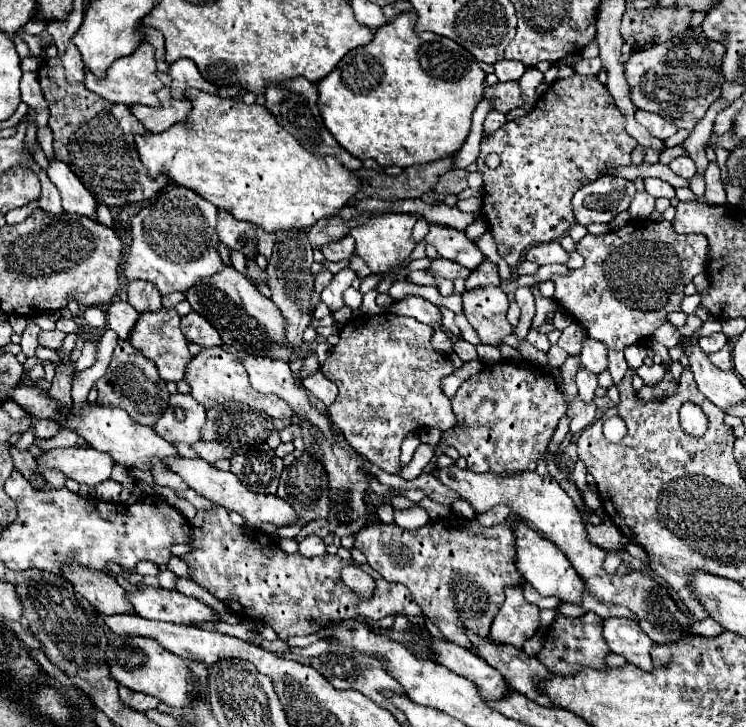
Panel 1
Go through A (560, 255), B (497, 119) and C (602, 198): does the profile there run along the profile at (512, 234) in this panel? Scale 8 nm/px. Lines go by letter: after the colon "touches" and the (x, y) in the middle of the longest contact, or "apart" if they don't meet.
A: touches (538, 244)
B: touches (495, 131)
C: touches (580, 188)

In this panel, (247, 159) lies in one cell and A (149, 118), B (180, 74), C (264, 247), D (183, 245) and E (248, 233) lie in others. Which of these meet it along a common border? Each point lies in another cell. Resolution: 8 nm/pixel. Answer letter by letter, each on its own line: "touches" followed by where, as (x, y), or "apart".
A: touches (178, 122)
B: touches (188, 89)
C: touches (266, 230)
D: touches (197, 194)
E: touches (238, 218)

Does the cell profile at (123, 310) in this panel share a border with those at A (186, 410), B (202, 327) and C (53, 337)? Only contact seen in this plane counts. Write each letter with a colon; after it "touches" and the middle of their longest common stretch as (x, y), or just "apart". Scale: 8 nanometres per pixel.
A: apart
B: apart
C: apart

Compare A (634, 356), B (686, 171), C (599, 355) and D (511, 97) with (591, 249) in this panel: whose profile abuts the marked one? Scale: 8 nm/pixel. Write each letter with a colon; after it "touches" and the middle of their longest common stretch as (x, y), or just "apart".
A: touches (624, 352)
B: apart
C: touches (604, 345)
D: apart

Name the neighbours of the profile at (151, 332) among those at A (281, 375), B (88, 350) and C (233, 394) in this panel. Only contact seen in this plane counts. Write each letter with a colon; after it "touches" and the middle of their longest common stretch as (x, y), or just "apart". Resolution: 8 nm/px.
A: apart
B: apart
C: touches (187, 367)

